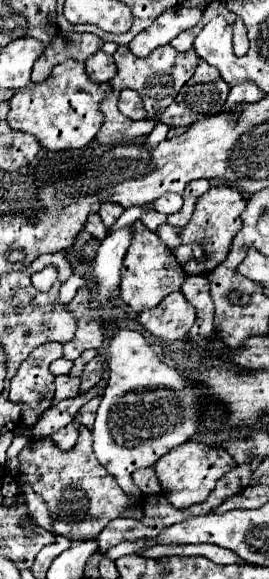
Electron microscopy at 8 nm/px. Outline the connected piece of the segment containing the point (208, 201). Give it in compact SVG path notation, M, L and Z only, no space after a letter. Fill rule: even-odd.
M216 187L216 189L210 189L208 193L204 193L198 203L196 203L196 209L194 209L194 215L190 219L190 223L184 227L184 229L178 229L178 227L172 227L168 223L160 225L156 229L156 235L164 241L164 245L168 249L176 249L178 245L184 245L184 243L198 243L202 245L204 249L204 259L198 261L198 259L190 259L188 263L184 263L184 271L188 275L206 275L210 271L214 271L218 267L220 261L224 261L228 257L228 251L230 251L230 245L232 245L232 239L234 235L238 233L238 229L242 227L242 221L240 221L240 213L244 211L246 207L246 199L236 191L236 189L230 189L230 187Z

